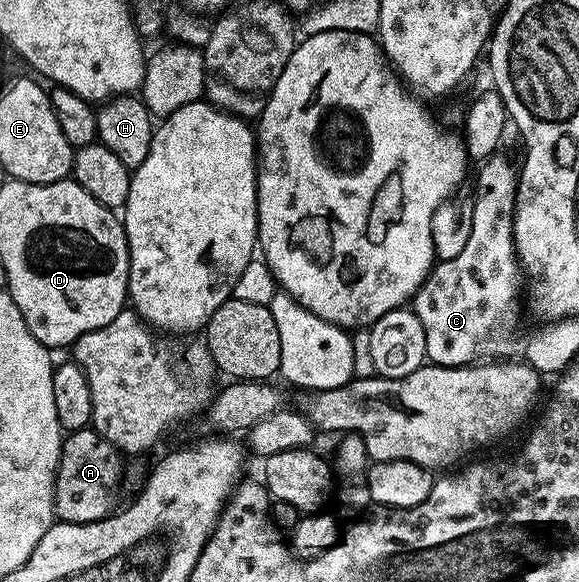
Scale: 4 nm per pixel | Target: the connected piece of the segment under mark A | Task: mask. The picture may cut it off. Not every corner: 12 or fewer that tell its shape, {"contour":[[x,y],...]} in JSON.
{"contour":[[88,426],[63,441],[55,514],[65,524],[116,511],[123,460]]}

